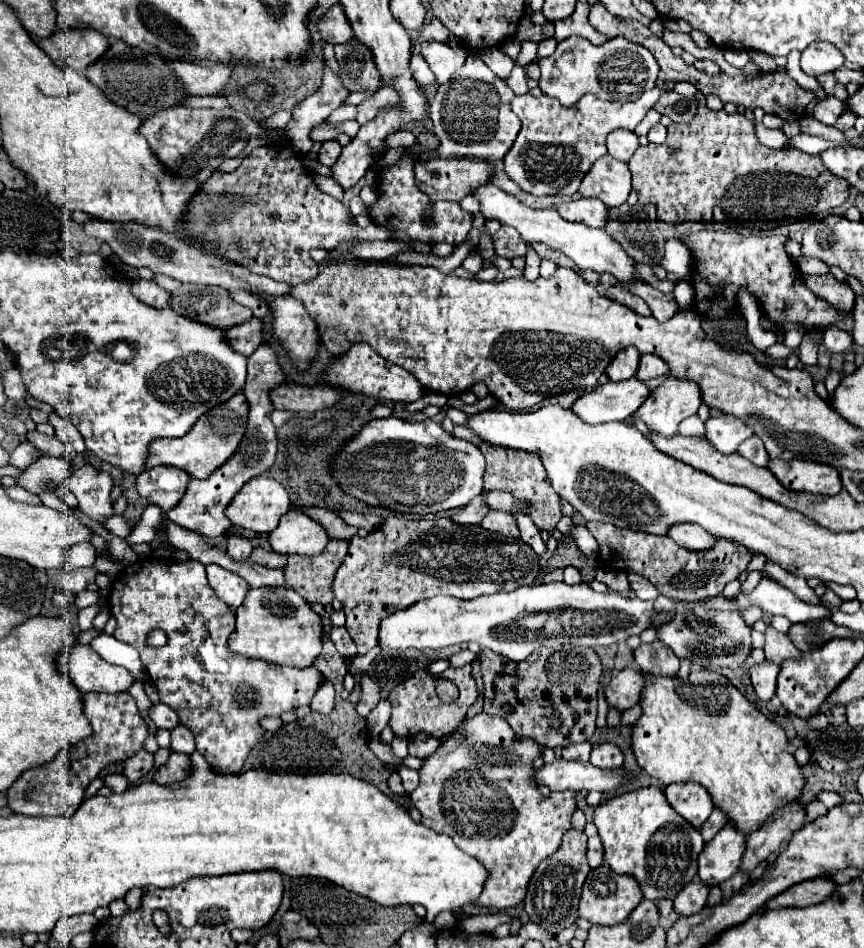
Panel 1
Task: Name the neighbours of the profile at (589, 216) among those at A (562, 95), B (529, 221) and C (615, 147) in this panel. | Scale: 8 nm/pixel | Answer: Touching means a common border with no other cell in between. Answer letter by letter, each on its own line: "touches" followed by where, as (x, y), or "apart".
A: apart
B: touches (575, 221)
C: apart

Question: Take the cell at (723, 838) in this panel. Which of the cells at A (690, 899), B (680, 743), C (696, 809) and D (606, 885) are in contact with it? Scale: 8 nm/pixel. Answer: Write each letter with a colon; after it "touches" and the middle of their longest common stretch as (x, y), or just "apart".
A: touches (703, 882)
B: touches (736, 828)
C: apart
D: apart

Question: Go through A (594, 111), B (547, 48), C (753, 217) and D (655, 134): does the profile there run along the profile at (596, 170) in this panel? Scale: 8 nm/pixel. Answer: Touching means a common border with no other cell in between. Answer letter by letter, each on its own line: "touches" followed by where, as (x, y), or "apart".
A: touches (589, 169)
B: apart
C: touches (631, 174)
D: apart

